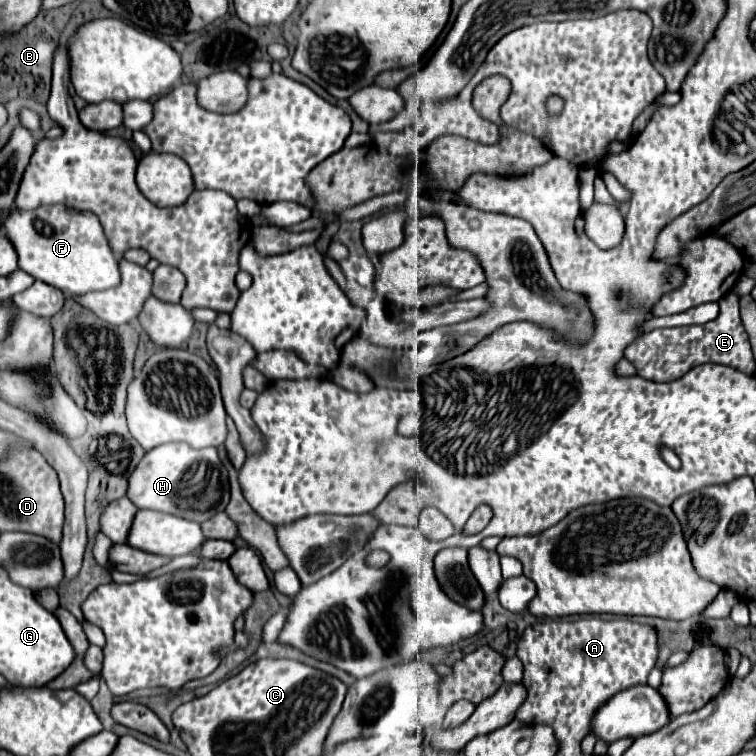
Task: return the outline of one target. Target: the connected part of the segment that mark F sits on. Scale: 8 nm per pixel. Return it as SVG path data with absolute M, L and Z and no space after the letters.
M63 205L35 211L13 209L3 221L3 229L19 253L19 269L47 285L55 285L69 297L111 289L121 281L119 259L113 255L97 215L91 211L73 211Z

